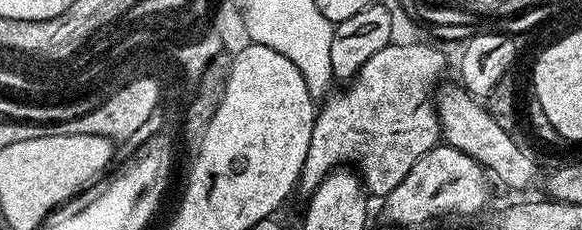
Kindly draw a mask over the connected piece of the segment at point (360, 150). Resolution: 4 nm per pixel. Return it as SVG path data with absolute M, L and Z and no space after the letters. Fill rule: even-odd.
M427 42L409 46L390 43L377 50L377 54L373 54L373 58L369 58L369 62L361 66L355 77L346 86L340 87L343 88L340 92L332 91L316 111L313 134L309 138L309 150L305 154L298 187L310 194L331 172L340 166L350 165L347 163L352 160L356 164L354 167L362 179L364 189L372 197L385 198L390 194L401 183L401 178L405 178L405 174L413 170L417 158L421 158L421 154L429 154L429 150L440 143L439 113L433 103L433 89L440 83L439 75L447 63L449 60L444 49L434 48Z

